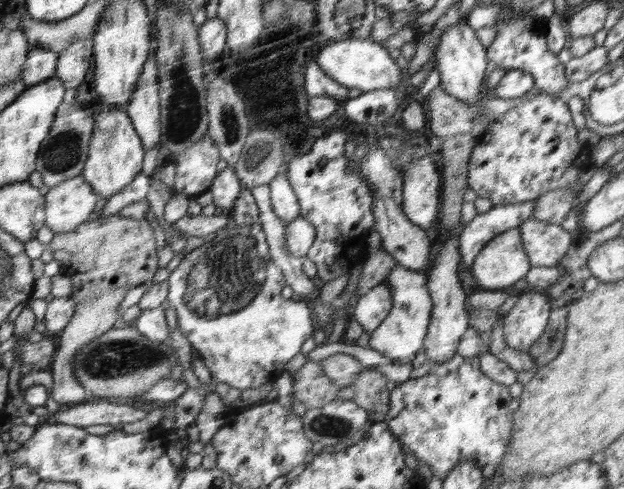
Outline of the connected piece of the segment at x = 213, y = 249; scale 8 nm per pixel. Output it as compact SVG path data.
M258 222L252 225L237 225L218 231L214 239L205 242L202 246L184 256L180 264L169 273L167 283L169 285L167 301L170 301L171 305L174 306L176 310L178 329L180 329L180 333L188 339L191 347L198 352L198 356L202 359L208 370L210 370L214 385L224 382L242 391L260 388L268 383L275 383L280 375L286 371L288 361L290 361L296 353L300 353L302 343L308 338L312 338L312 335L315 335L312 315L310 315L310 309L306 307L304 300L299 300L298 303L292 303L291 299L287 300L284 299L284 297L280 297L280 291L286 287L285 277L284 274L282 274L282 270L278 268L272 260L272 255L269 253L268 236Z

